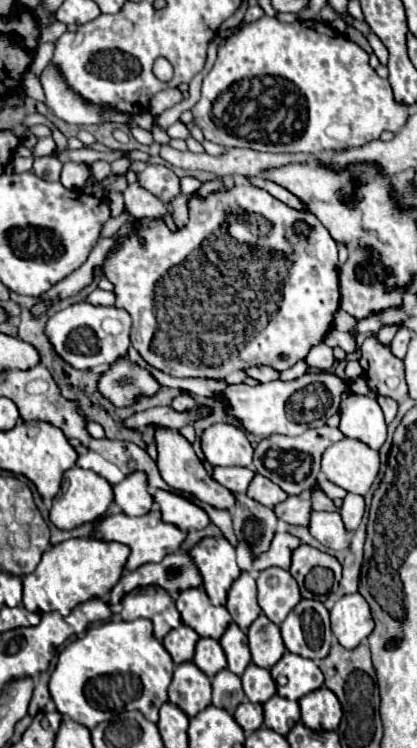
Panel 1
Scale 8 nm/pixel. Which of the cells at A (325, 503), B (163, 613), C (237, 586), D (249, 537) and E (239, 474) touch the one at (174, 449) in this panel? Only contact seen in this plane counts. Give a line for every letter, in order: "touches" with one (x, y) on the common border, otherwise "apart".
A: apart
B: apart
C: apart
D: touches (235, 503)
E: touches (222, 485)

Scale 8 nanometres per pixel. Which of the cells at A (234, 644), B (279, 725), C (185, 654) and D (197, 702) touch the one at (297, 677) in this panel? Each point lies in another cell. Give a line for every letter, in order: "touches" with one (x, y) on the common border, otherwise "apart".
A: apart
B: touches (286, 697)
C: apart
D: apart

